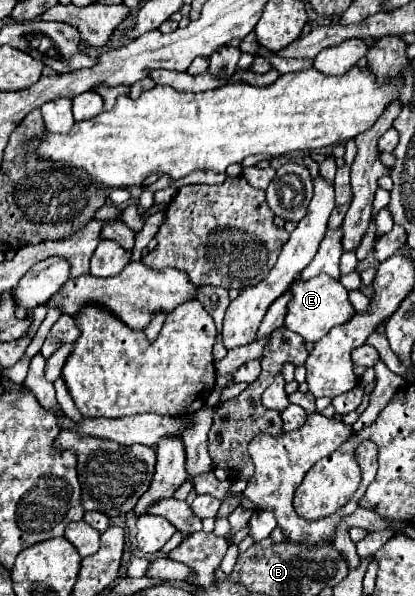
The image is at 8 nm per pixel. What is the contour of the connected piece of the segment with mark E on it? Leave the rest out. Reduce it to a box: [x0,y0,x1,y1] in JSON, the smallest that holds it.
[285,276,355,342]

